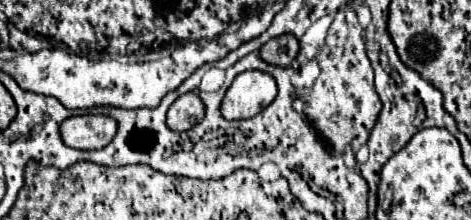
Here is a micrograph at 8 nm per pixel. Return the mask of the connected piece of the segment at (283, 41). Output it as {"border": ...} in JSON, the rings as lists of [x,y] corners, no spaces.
{"border":[[[283,34],[283,36],[277,36],[277,38],[271,38],[267,44],[261,46],[259,50],[259,56],[261,60],[265,60],[267,64],[273,64],[273,66],[291,66],[291,62],[295,60],[299,52],[299,42],[295,36],[291,34]]]}

